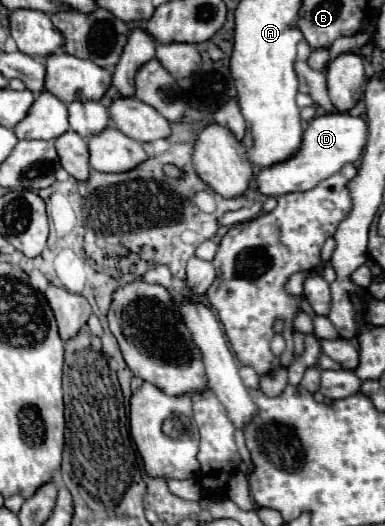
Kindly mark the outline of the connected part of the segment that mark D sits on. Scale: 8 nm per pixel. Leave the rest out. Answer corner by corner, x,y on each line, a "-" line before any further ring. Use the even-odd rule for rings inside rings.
329,113
309,121
303,131
303,141
299,151
291,155
291,159
283,163
273,163
271,167
263,167
255,181
257,189
265,197
281,197
295,191
309,191
317,187
323,179
337,173
345,163
353,163
361,157
363,147
367,143
367,123
361,117
351,117
347,113

